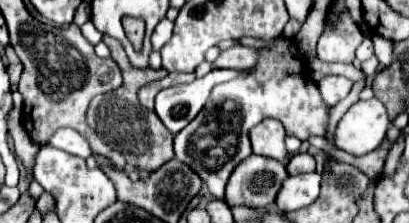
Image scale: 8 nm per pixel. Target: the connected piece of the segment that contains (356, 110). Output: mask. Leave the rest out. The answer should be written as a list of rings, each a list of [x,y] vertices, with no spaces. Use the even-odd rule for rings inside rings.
[[[378,98],[368,102],[360,100],[348,108],[334,132],[336,148],[350,154],[368,154],[376,150],[386,138],[386,130],[390,120],[386,116],[386,108]]]

